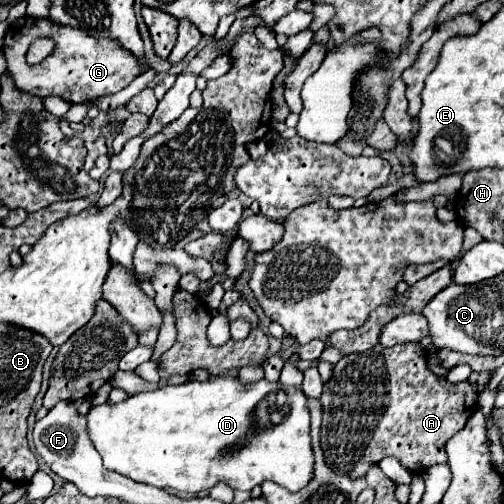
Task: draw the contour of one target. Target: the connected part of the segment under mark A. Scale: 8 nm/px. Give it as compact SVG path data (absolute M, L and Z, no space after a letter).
M408 342L392 348L374 346L362 354L350 354L342 358L334 368L330 380L322 392L322 430L320 442L324 460L332 470L350 478L366 476L366 470L386 456L398 458L398 462L412 474L422 474L434 464L446 462L446 442L466 424L466 420L478 408L476 396L468 382L450 384L444 378L434 376L426 368L426 354L418 342Z

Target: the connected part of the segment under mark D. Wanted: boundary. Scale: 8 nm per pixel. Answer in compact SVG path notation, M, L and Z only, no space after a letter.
M216 376L210 378L206 382L194 382L188 380L184 384L172 386L166 384L162 388L156 388L152 392L140 392L136 396L130 396L128 400L120 402L120 404L100 404L90 408L88 412L88 434L96 446L96 450L100 452L104 466L108 470L114 470L134 482L142 482L142 484L150 484L156 488L174 488L180 492L190 492L196 494L200 490L210 490L212 486L216 486L220 480L226 482L228 486L232 486L234 490L252 490L254 486L270 480L276 482L280 486L284 486L290 492L298 492L302 490L314 476L314 456L312 456L312 444L310 444L310 410L308 410L308 398L292 388L292 386L278 386L278 382L266 382L266 380L258 380L258 382L250 382L250 384L242 384L236 376Z

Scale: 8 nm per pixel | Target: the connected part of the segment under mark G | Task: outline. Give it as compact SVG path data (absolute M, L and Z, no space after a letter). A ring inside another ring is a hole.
M20 18L12 22L6 30L4 48L2 48L6 62L8 62L8 74L14 80L14 86L22 92L28 92L38 98L46 96L58 96L70 104L80 104L88 100L96 100L106 94L116 94L124 90L140 70L140 64L136 58L120 48L114 40L108 38L92 38L86 32L70 26L60 26L48 18ZM38 38L50 38L56 42L56 50L42 60L40 64L30 66L24 62L28 46Z

